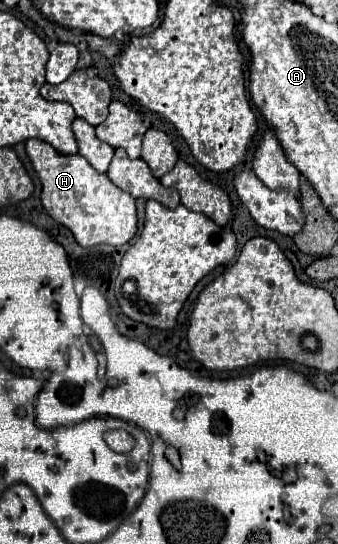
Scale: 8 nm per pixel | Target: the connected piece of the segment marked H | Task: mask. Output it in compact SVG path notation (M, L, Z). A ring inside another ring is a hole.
M74 119L72 129L78 141L80 155L58 153L52 145L44 143L42 139L26 141L26 153L42 181L42 205L54 221L66 225L72 231L74 239L82 247L102 243L124 245L138 231L138 215L136 199L130 193L116 187L106 175L102 175L108 171L114 149L100 141L94 133L94 127L84 119Z

